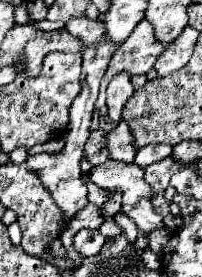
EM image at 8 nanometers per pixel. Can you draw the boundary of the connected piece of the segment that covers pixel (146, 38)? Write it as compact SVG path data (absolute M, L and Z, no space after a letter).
M141 20L141 24L135 26L131 36L111 56L107 72L101 80L101 92L95 102L95 108L101 108L105 104L105 88L113 80L113 76L117 76L121 72L127 72L131 76L149 72L153 68L157 56L163 50L165 50L165 46L161 46L153 36L153 26L147 20Z

